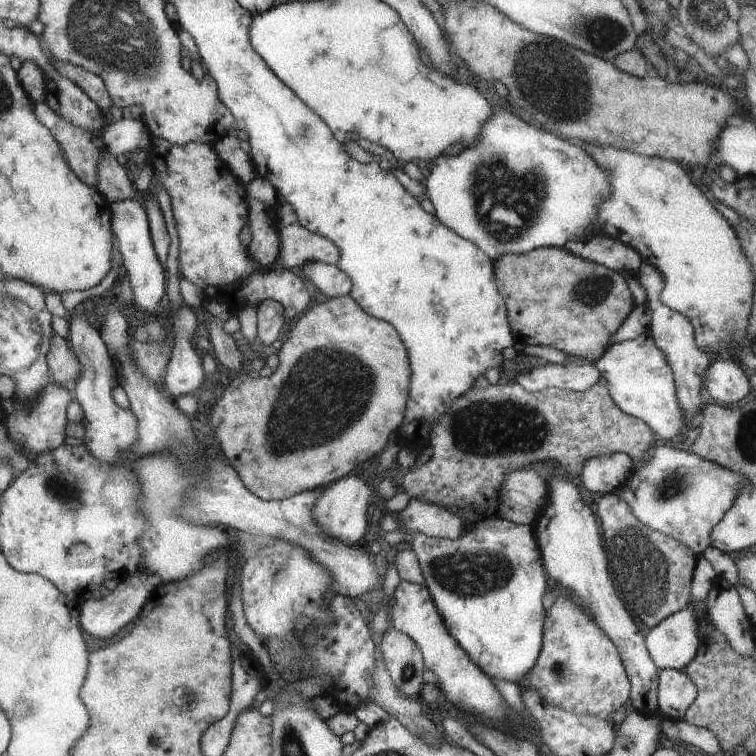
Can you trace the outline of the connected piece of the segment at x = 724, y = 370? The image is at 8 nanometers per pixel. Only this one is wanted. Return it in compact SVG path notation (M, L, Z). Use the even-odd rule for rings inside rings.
M731 360L716 361L705 373L706 390L719 404L733 405L755 392L742 366Z

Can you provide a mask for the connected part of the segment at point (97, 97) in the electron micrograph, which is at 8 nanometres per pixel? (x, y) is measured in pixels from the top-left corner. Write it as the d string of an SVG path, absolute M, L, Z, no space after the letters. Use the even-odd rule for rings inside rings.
M54 59L53 63L58 69L58 74L69 78L80 90L83 90L98 106L100 110L108 110L113 106L104 81L94 73Z

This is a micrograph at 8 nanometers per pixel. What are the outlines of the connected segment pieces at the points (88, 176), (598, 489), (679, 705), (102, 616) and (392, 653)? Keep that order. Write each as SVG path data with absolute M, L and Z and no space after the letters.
M34 103L33 113L54 137L66 154L67 163L72 172L89 187L94 187L97 181L97 164L104 146L96 135L84 132L84 129L72 126L62 120L54 110L46 104Z
M624 453L594 457L584 463L580 480L596 497L614 493L628 480L634 465Z
M659 669L657 702L663 718L682 721L684 713L693 705L697 688L682 670Z
M140 572L138 576L125 577L126 580L119 584L108 596L94 596L81 603L81 615L79 621L82 630L94 638L115 639L116 634L128 626L130 622L136 622L140 616L146 601L152 596L152 592L160 586L160 577L152 573Z
M390 626L383 632L380 650L394 686L403 696L419 697L425 662L420 647L406 634Z

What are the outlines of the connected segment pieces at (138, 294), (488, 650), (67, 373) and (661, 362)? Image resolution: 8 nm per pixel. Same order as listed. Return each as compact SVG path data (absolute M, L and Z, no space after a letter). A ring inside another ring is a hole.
M126 199L110 204L110 222L113 235L116 237L118 250L122 254L122 274L127 274L134 295L133 304L144 313L154 312L168 292L166 284L167 271L156 258L149 231L149 220L144 206L138 201Z
M491 517L467 522L463 533L455 539L415 533L407 537L407 540L417 556L424 575L424 585L454 640L488 676L518 684L538 660L546 616L542 605L546 592L546 570L533 528Z
M54 334L47 354L51 382L65 387L68 380L76 380L80 374L78 359L69 346L69 341Z
M648 332L637 339L610 345L593 363L600 371L602 381L616 406L622 412L646 423L660 441L670 440L684 433L689 439L693 437L691 430L686 428L686 421L683 420L683 412L677 401L672 369L663 351L655 345ZM682 429L685 431L680 431Z

